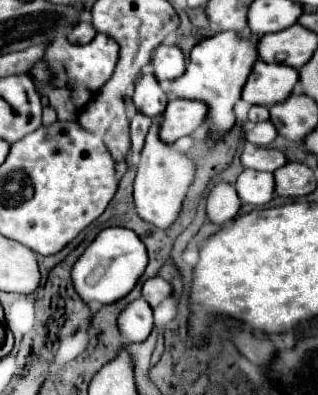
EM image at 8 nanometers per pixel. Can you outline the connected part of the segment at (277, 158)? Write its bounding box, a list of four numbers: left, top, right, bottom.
[240,146,286,172]

